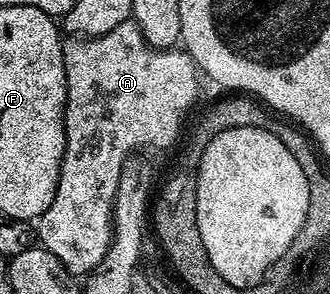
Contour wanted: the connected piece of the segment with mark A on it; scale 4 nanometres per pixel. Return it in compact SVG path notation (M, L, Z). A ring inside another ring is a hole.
M133 19L99 37L67 36L62 43L62 54L66 76L66 146L56 195L48 211L36 221L36 241L41 248L52 251L71 275L89 275L102 262L110 246L114 196L124 163L145 145L150 149L166 149L177 139L182 120L198 97L200 70L181 48L165 51L151 48Z

